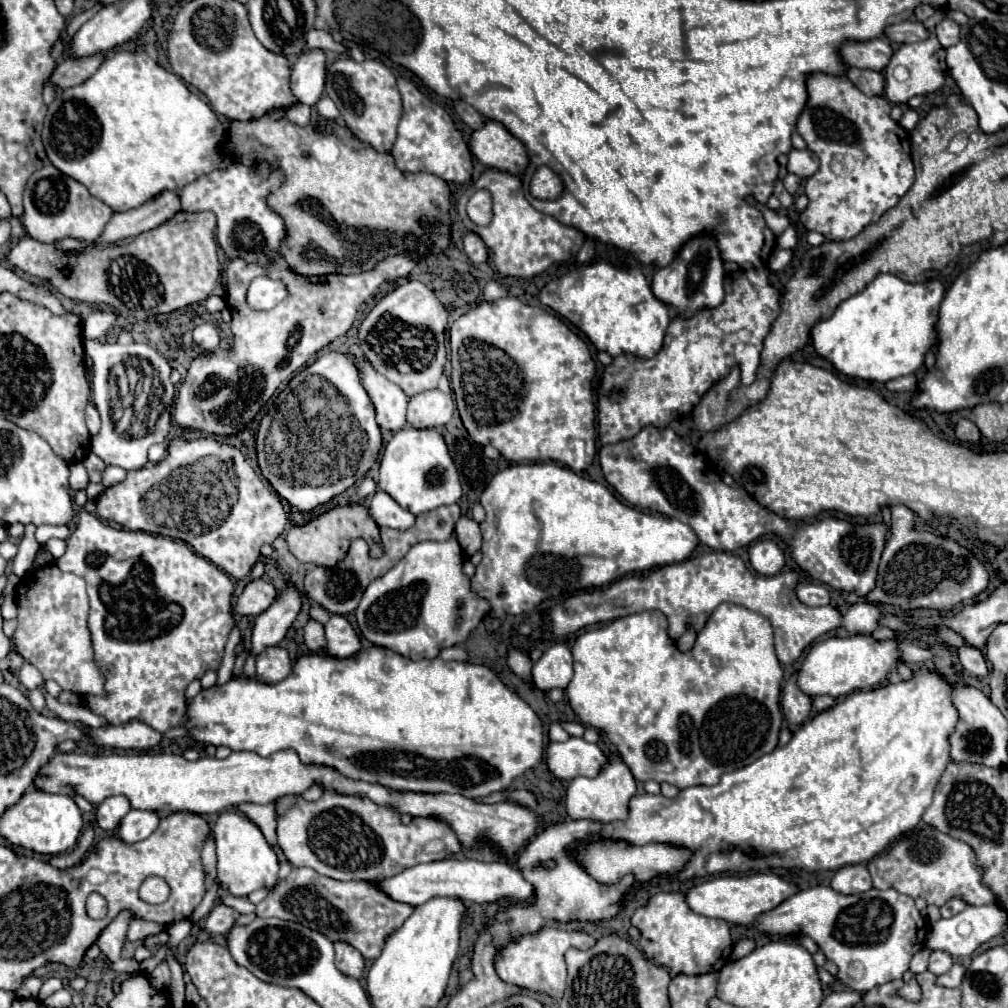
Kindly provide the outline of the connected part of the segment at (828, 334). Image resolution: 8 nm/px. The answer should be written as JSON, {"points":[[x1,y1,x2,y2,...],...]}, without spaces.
{"points":[[879,274,863,292,845,300,829,320,821,320,811,330,813,346,819,356,829,360,841,374,851,378,861,378,869,382,887,382,905,374,913,374,923,366,925,354,939,344,935,324,937,324,937,314,939,314,939,304,943,300,943,294,945,288,939,280,913,284,893,274]]}

